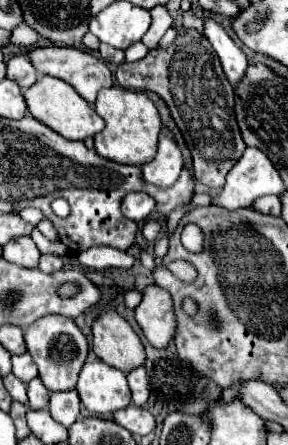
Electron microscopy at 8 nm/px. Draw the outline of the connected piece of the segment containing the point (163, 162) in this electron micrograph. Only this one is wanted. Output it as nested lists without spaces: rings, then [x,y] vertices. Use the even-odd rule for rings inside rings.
[[[161,135],[155,159],[143,165],[141,171],[147,183],[157,185],[157,187],[171,187],[177,181],[181,167],[183,167],[183,157],[181,157],[179,147],[169,137]]]

